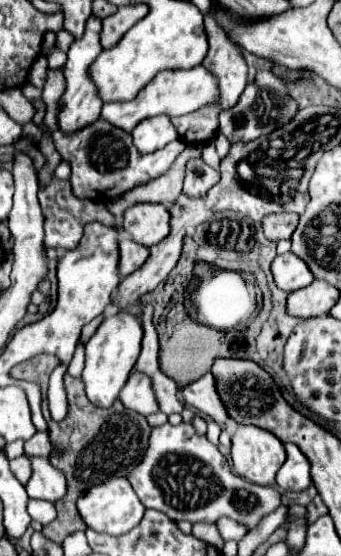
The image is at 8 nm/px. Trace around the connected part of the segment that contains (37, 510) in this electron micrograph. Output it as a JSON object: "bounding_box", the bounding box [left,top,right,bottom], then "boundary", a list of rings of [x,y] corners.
{"bounding_box":[27,498,55,526],"boundary":[[[31,498],[27,502],[27,512],[29,512],[31,520],[37,520],[43,526],[47,526],[55,518],[55,506],[51,502],[47,502],[47,500]]]}

